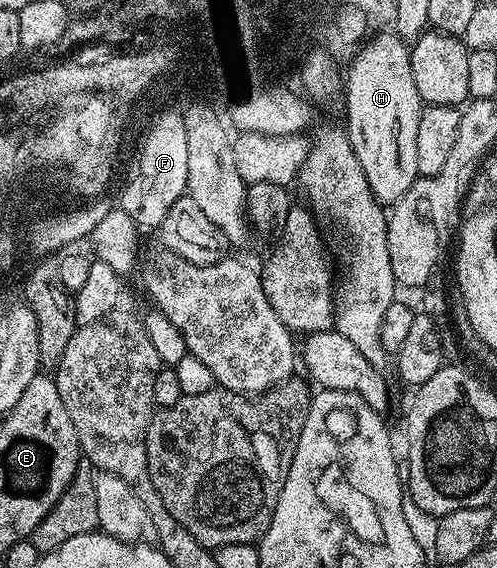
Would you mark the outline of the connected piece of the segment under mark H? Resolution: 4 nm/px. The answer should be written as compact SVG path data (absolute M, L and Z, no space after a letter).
M377 32L357 52L349 70L347 66L347 77L343 82L343 129L351 140L359 168L363 168L370 194L378 203L392 204L400 200L419 176L415 139L423 103L411 76L411 56L406 39L395 32Z

